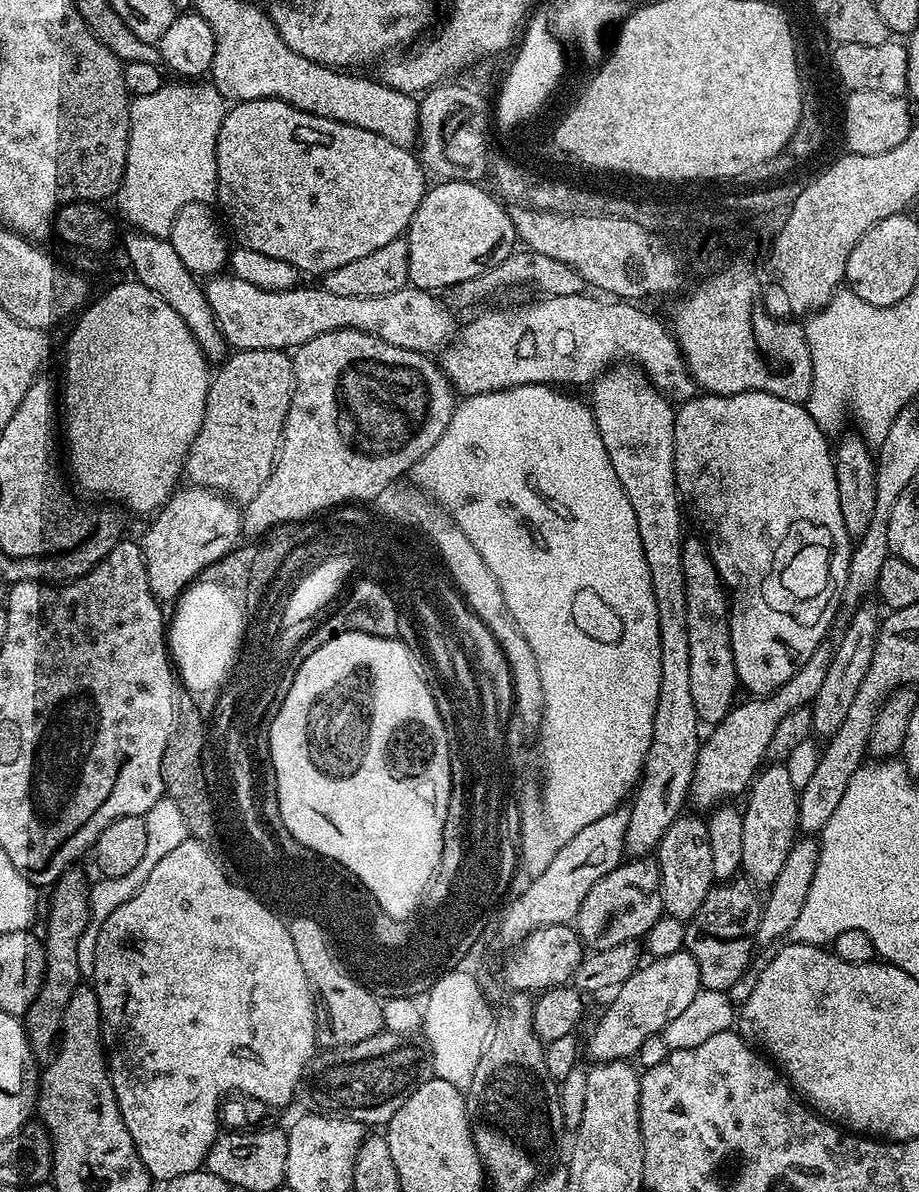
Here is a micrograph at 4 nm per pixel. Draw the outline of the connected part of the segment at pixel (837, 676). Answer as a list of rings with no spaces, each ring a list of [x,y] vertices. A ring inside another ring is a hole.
[[[861,606],[851,613],[848,629],[840,640],[840,645],[835,645],[830,662],[830,670],[826,670],[826,678],[818,689],[818,694],[810,703],[812,711],[812,732],[823,738],[830,738],[842,726],[846,713],[854,702],[854,694],[858,694],[858,686],[862,686],[862,678],[866,678],[866,670],[870,670],[870,658],[874,658],[874,646],[876,636],[880,633],[879,615],[868,609],[868,606]]]

